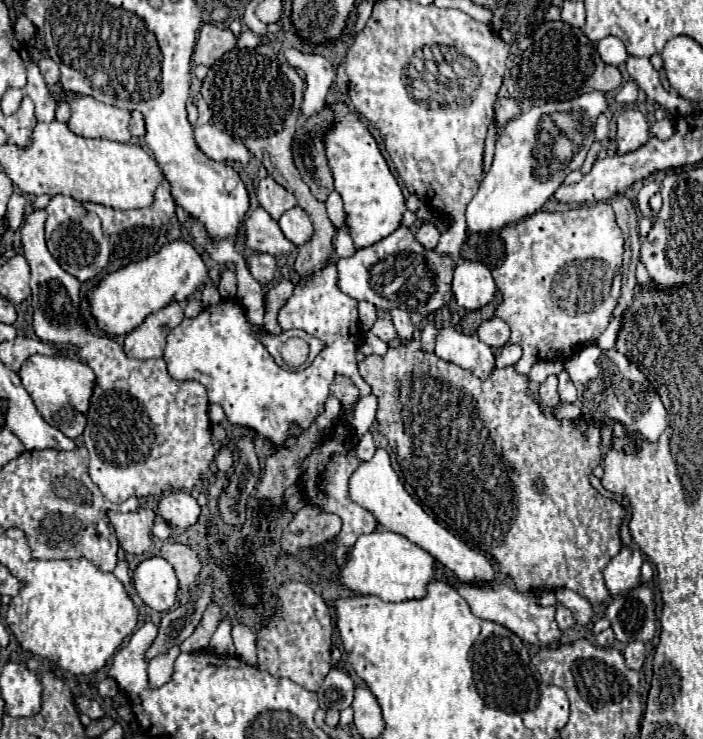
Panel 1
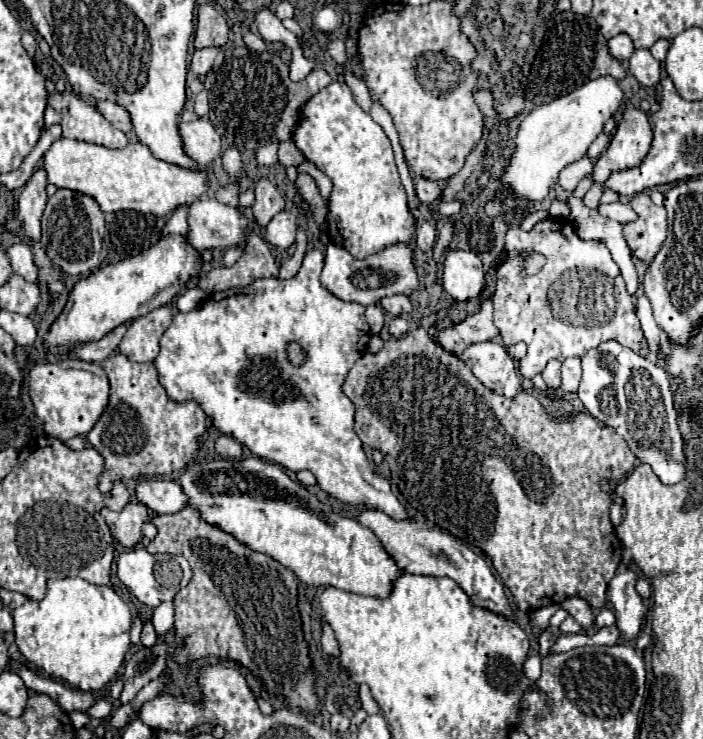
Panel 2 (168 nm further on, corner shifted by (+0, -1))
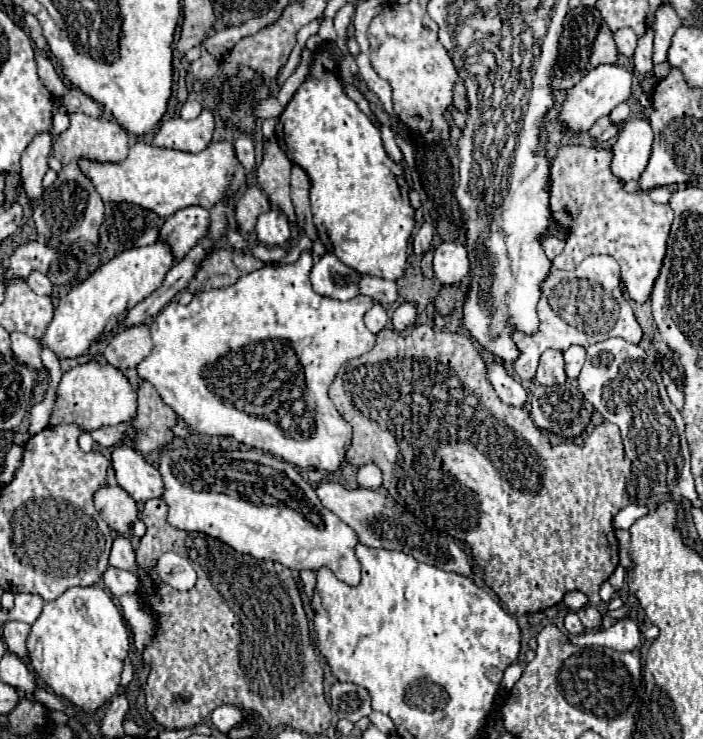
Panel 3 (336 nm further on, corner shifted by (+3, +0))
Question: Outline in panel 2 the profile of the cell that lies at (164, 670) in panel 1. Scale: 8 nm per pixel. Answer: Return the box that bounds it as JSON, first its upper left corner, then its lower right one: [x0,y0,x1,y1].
[86,700,116,720]

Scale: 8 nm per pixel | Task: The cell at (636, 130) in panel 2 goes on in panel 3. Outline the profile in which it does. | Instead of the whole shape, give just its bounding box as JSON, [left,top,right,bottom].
[611,117,653,181]

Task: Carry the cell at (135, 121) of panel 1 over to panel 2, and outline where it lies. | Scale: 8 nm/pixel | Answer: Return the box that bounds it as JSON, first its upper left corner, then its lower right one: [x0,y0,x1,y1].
[96,102,132,134]

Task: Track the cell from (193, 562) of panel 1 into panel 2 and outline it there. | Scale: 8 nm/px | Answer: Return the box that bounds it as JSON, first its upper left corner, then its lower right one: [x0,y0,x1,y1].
[146,506,320,714]

